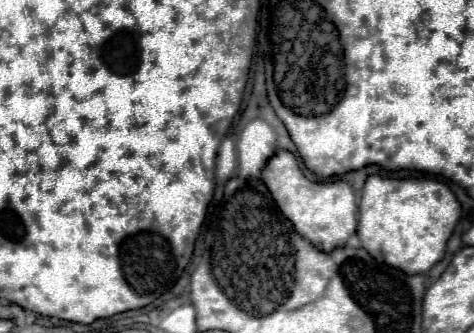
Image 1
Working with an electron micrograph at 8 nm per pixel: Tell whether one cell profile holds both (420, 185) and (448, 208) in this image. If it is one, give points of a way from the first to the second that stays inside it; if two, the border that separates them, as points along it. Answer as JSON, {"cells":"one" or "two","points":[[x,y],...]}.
{"cells":"one","points":[[442,187]]}

